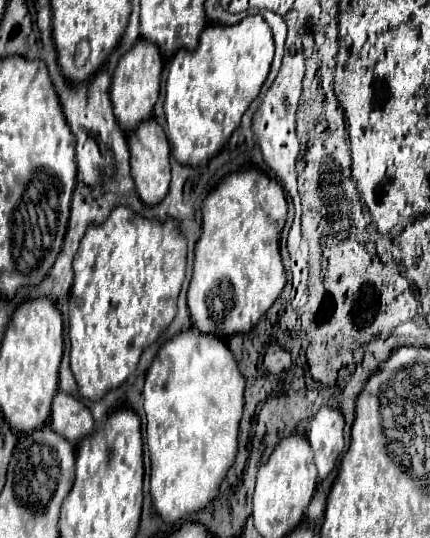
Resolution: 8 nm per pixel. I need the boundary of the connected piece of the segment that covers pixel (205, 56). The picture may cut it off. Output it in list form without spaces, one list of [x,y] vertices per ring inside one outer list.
[[[248,16],[238,24],[210,24],[196,50],[178,50],[166,80],[166,120],[172,156],[184,166],[206,166],[232,132],[250,102],[260,94],[274,58],[272,30],[262,16]]]

